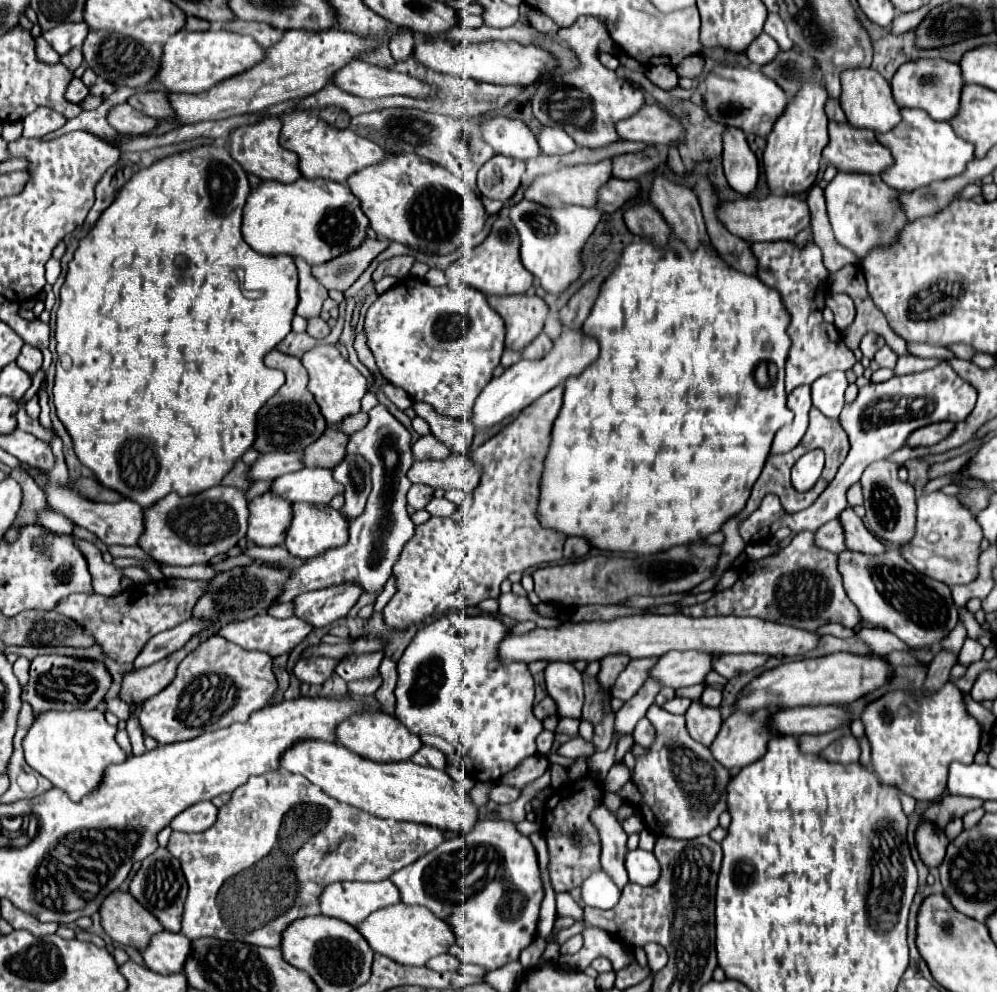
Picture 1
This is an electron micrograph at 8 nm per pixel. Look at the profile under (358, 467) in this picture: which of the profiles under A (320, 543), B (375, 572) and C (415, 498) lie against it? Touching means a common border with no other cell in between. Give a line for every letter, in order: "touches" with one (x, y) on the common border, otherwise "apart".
A: touches (343, 516)
B: touches (371, 481)
C: apart

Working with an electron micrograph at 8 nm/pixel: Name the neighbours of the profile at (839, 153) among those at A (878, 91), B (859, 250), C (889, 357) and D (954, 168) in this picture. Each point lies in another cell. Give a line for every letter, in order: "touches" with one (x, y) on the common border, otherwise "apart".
A: touches (861, 128)
B: touches (859, 173)
C: apart
D: touches (890, 152)

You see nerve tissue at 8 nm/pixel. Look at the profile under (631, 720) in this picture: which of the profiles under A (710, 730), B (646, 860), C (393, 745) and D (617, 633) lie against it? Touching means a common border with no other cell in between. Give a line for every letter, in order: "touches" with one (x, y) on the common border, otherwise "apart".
A: apart
B: apart
C: apart
D: apart

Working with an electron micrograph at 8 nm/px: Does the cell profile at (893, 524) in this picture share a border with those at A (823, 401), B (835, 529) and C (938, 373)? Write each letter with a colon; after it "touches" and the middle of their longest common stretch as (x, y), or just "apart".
A: apart
B: apart
C: touches (869, 464)

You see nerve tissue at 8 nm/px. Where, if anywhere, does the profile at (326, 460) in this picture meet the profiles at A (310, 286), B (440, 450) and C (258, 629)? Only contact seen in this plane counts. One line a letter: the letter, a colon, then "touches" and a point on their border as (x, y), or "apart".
A: apart
B: apart
C: apart

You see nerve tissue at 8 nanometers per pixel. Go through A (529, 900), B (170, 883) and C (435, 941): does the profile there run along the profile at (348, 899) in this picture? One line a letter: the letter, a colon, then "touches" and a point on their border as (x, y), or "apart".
A: touches (398, 889)
B: apart
C: touches (377, 911)

